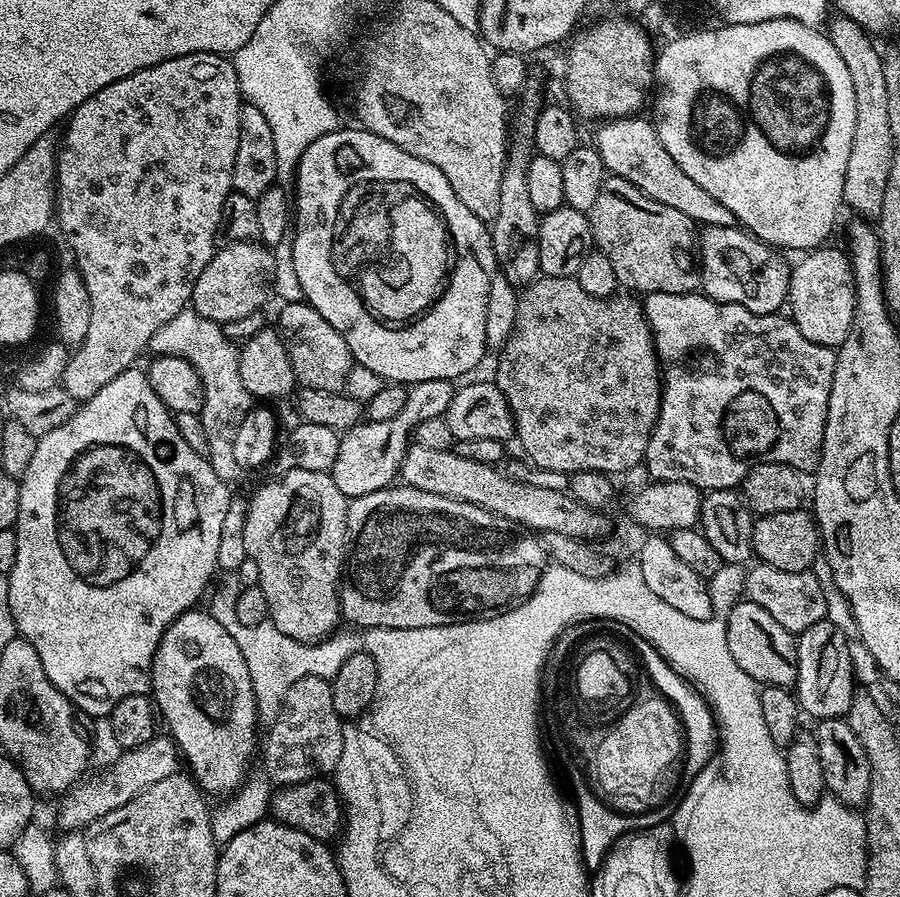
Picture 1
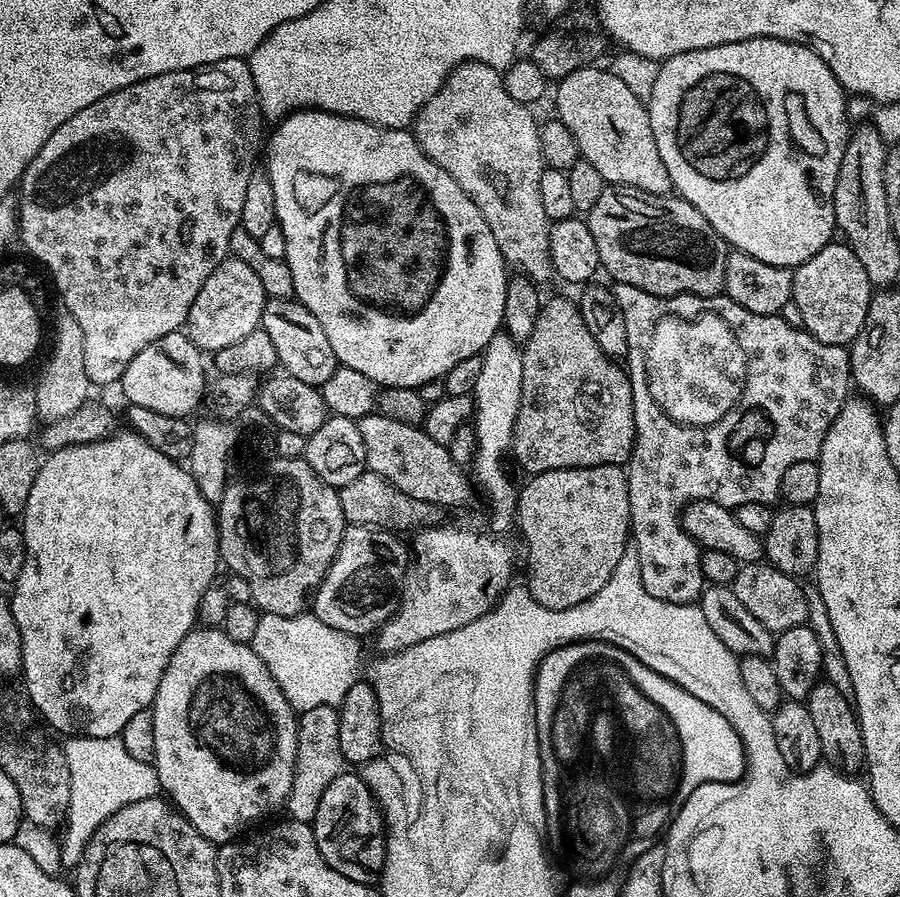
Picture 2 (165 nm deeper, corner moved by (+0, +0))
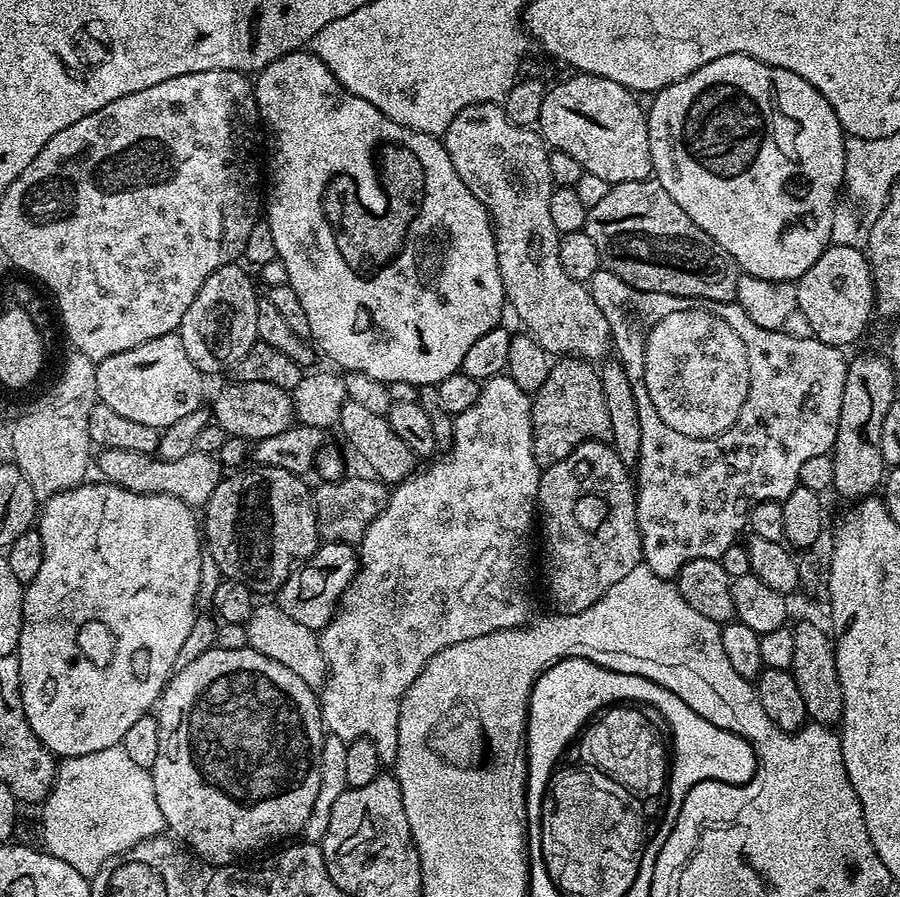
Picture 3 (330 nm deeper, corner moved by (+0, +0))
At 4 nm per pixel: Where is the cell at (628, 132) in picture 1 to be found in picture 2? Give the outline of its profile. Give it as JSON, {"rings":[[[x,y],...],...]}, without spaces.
{"rings":[[[601,66],[574,70],[555,85],[559,120],[574,134],[582,159],[590,162],[608,184],[621,184],[646,194],[666,196],[673,191],[672,179],[658,154],[654,130],[650,130],[648,106],[620,76]]]}

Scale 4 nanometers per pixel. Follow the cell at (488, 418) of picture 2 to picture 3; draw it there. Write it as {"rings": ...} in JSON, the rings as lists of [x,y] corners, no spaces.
{"rings":[[[507,374],[492,376],[479,385],[473,405],[465,412],[454,416],[452,449],[443,458],[440,458],[442,460],[437,459],[432,462],[437,462],[437,464],[430,465],[424,473],[421,471],[419,474],[413,474],[391,489],[388,504],[378,514],[374,522],[371,522],[365,536],[358,543],[359,567],[356,569],[356,576],[352,579],[352,584],[340,597],[332,621],[319,633],[320,649],[324,655],[324,661],[328,664],[326,687],[318,696],[320,718],[324,721],[324,727],[331,735],[342,738],[346,742],[361,739],[372,740],[381,761],[395,761],[400,699],[403,698],[404,691],[410,686],[410,682],[414,682],[414,678],[426,666],[429,658],[458,642],[478,638],[479,635],[486,635],[490,632],[502,631],[504,628],[516,628],[529,619],[528,571],[532,568],[532,544],[528,541],[528,535],[532,532],[532,520],[534,524],[538,516],[536,495],[542,471],[532,449],[532,401],[533,397],[524,392],[522,386],[518,386],[518,382],[514,382]]]}

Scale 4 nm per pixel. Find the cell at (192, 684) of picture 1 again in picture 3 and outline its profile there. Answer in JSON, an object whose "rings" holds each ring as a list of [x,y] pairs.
{"rings":[[[250,646],[238,650],[211,648],[198,654],[194,662],[177,667],[173,671],[171,680],[160,695],[154,715],[158,722],[158,762],[154,762],[150,771],[159,809],[162,810],[162,818],[171,835],[187,845],[205,865],[230,864],[237,858],[243,857],[240,856],[243,852],[262,847],[264,840],[276,840],[279,836],[292,838],[295,837],[292,836],[295,832],[296,835],[303,833],[306,818],[310,816],[310,810],[314,806],[314,798],[318,798],[320,785],[318,765],[326,729],[324,721],[320,718],[320,701],[317,693],[306,682],[302,682],[302,678],[298,678],[294,670],[286,670],[282,662],[274,662],[263,656],[261,652],[255,652]]]}

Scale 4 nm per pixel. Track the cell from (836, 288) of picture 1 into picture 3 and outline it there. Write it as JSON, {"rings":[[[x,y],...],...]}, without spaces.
{"rings":[[[832,244],[795,281],[796,307],[808,323],[807,331],[824,344],[852,344],[864,332],[874,313],[874,281],[867,255],[860,248]]]}

